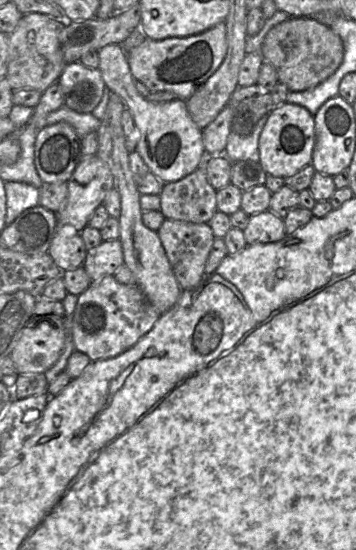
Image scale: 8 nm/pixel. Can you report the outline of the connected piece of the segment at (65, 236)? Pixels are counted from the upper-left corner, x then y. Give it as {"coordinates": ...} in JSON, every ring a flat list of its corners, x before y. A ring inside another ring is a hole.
{"coordinates":[[57,220,57,231,51,241,47,253,62,271,67,271,83,265,87,250,81,238,80,232,77,232,73,227,58,226]]}

